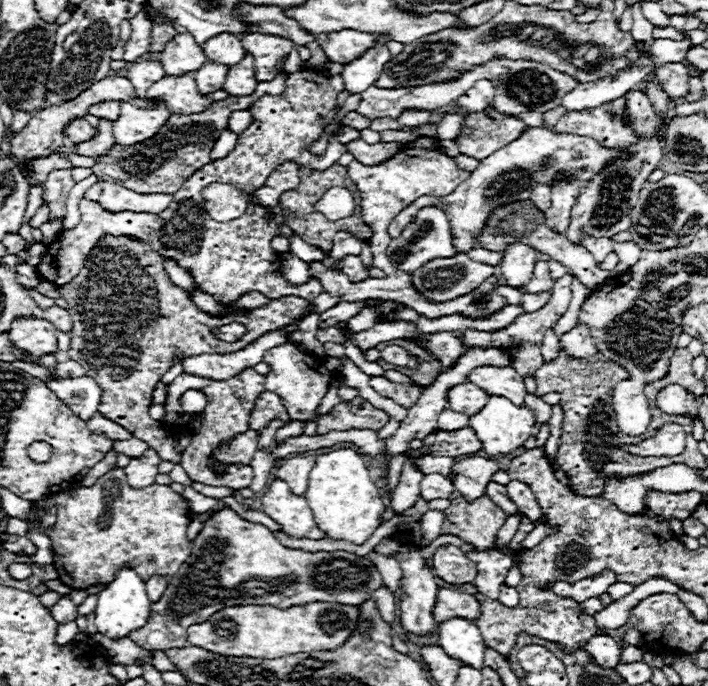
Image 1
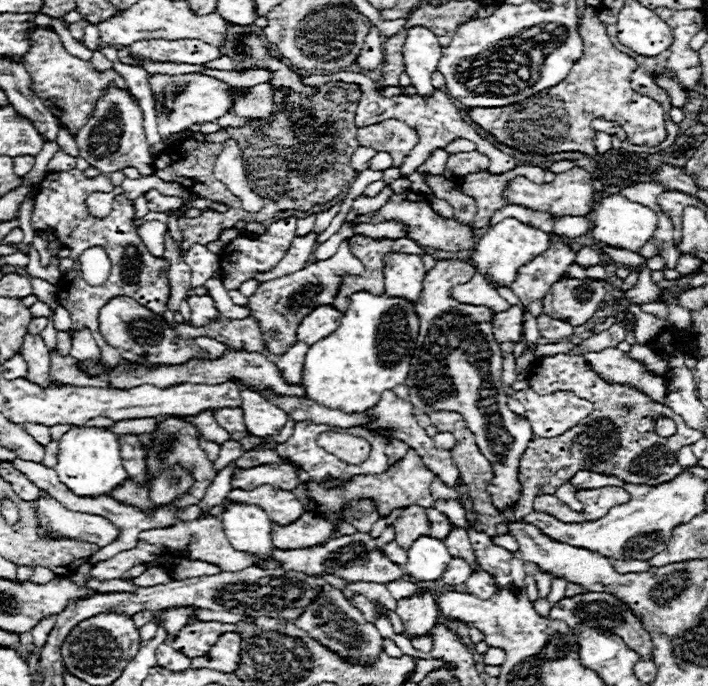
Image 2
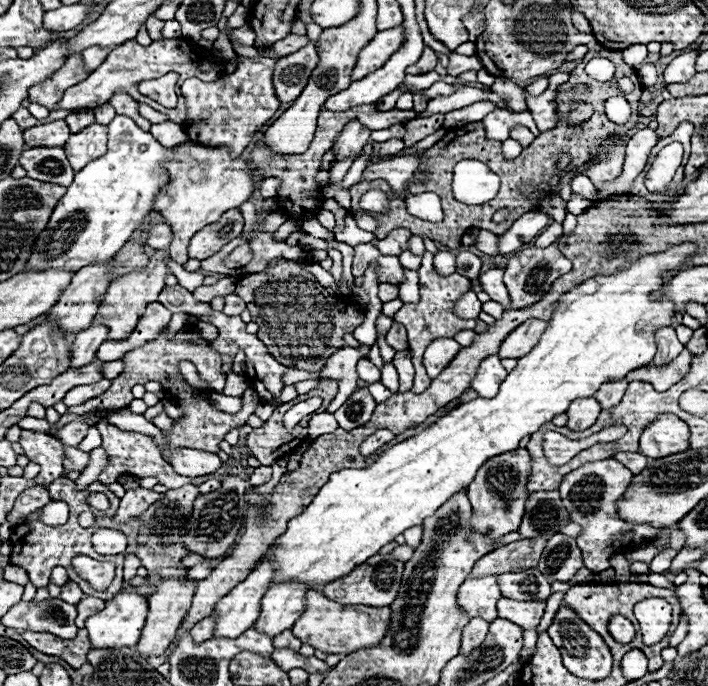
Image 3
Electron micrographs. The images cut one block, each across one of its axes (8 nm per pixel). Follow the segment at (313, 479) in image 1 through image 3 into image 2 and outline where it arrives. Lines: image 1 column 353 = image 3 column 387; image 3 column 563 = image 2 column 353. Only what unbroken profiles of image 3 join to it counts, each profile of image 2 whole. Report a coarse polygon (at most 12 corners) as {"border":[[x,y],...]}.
{"border":[[358,292],[310,346],[306,398],[366,412],[404,384],[418,314]]}

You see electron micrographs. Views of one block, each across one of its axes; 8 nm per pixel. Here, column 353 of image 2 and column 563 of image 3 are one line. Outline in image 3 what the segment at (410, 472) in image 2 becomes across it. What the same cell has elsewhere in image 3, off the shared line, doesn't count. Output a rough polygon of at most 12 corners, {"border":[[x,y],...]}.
{"border":[[586,462],[560,486],[570,522],[582,528],[586,568],[608,570],[612,554],[668,528],[618,516],[634,474]]}

